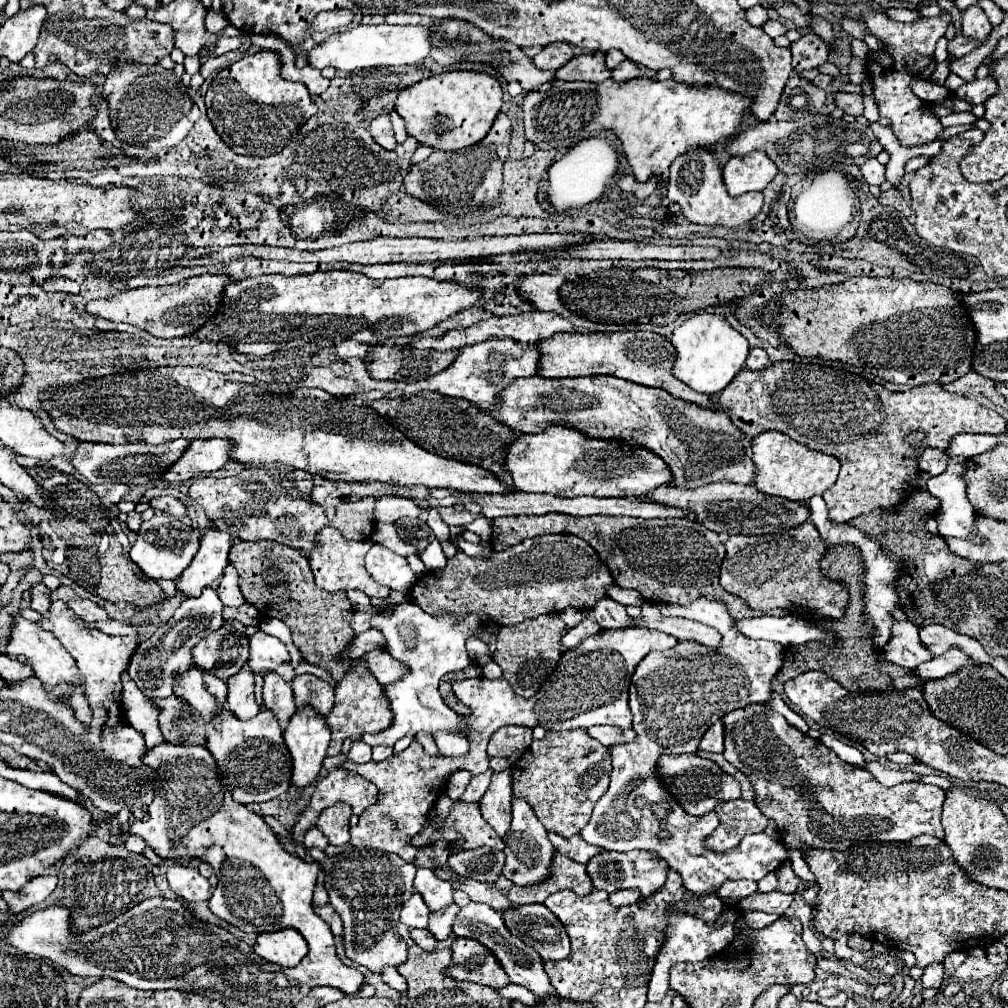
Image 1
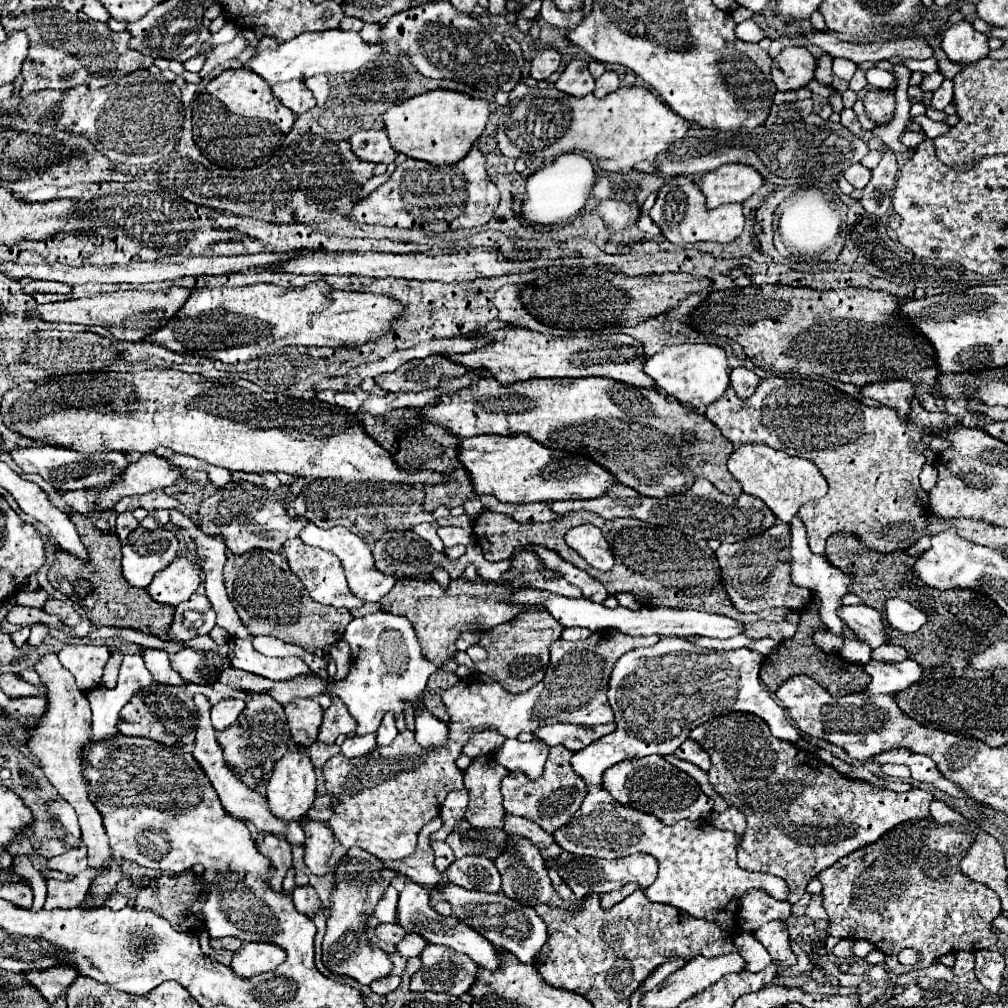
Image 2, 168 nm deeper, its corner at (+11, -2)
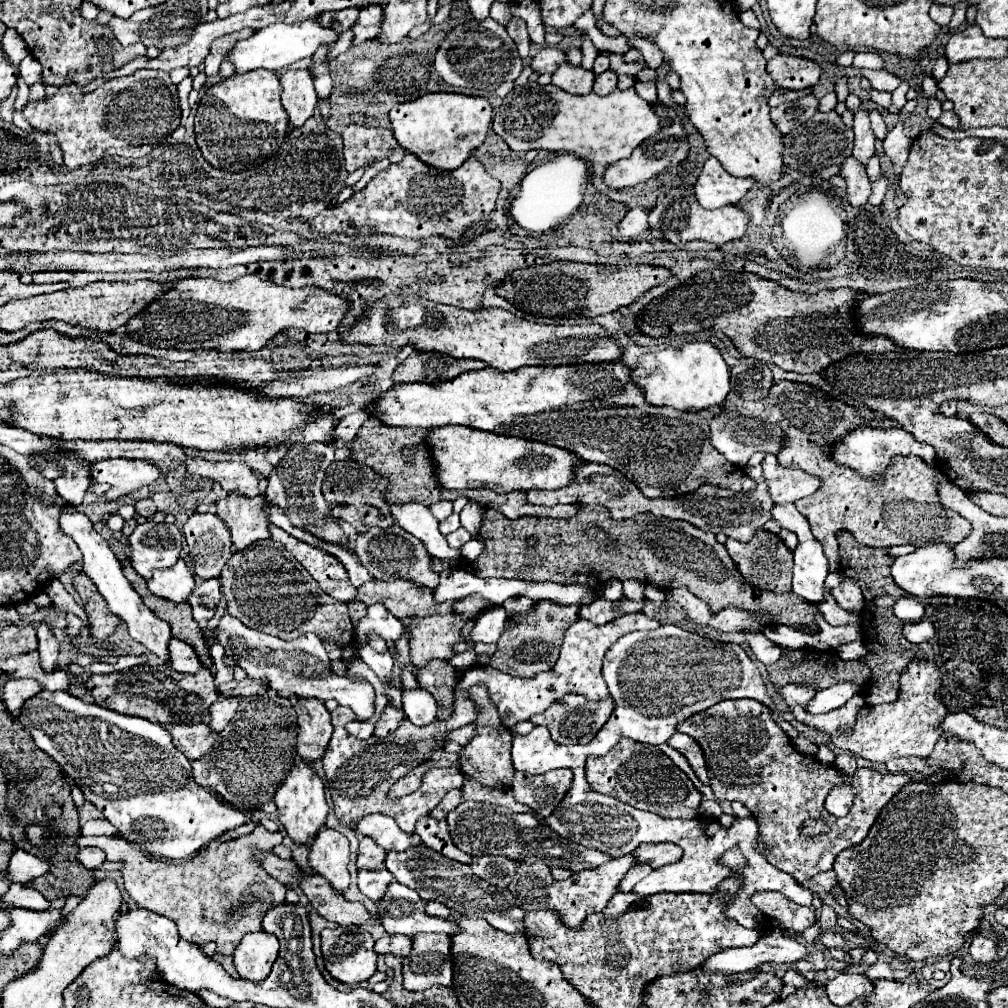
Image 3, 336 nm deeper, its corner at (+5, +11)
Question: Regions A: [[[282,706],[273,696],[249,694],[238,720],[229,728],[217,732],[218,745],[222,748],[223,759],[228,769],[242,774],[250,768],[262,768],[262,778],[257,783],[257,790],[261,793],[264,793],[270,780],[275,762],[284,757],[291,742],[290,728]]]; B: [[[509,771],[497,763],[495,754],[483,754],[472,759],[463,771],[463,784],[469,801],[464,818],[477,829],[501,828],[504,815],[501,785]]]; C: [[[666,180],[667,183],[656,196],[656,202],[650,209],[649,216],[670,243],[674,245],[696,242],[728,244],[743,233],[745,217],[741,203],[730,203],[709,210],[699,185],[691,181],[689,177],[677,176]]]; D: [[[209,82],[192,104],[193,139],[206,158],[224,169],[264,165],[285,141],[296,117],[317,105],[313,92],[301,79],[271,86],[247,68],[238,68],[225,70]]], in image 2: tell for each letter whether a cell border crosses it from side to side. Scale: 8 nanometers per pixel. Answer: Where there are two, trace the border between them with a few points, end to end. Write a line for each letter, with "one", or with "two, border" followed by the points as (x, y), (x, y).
A: one
B: one
C: one
D: two, border (271, 86), (271, 92), (296, 116)

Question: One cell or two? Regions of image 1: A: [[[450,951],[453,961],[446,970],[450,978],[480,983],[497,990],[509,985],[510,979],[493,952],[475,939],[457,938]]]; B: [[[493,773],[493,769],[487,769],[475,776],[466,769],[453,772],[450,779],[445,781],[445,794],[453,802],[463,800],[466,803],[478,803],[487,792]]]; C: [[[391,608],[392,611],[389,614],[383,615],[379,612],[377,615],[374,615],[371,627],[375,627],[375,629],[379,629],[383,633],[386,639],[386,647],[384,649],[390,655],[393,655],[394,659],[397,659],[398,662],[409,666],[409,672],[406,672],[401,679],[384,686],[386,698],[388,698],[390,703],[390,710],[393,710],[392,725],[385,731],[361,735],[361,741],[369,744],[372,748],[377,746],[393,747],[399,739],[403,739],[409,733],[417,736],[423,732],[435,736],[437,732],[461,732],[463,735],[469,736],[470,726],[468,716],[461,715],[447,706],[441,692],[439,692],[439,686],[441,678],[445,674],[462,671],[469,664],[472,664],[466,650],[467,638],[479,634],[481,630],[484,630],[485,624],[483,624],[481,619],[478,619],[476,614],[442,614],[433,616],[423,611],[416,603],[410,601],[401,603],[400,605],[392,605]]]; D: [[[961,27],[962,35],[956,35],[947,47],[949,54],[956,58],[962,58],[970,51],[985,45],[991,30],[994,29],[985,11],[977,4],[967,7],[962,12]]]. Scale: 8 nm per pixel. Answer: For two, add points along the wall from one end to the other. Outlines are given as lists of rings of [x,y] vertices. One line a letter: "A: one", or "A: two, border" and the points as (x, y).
A: one
B: two, border (473, 776), (460, 795), (460, 799)
C: one
D: two, border (962, 34), (976, 38), (979, 41), (987, 38)

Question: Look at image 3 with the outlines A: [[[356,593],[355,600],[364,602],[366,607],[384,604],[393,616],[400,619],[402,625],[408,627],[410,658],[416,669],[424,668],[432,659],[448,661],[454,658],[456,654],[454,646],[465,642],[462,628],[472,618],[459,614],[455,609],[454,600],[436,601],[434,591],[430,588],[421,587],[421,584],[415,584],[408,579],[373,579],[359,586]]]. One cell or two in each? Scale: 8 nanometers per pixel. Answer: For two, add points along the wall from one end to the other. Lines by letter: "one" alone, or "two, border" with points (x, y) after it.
A: one

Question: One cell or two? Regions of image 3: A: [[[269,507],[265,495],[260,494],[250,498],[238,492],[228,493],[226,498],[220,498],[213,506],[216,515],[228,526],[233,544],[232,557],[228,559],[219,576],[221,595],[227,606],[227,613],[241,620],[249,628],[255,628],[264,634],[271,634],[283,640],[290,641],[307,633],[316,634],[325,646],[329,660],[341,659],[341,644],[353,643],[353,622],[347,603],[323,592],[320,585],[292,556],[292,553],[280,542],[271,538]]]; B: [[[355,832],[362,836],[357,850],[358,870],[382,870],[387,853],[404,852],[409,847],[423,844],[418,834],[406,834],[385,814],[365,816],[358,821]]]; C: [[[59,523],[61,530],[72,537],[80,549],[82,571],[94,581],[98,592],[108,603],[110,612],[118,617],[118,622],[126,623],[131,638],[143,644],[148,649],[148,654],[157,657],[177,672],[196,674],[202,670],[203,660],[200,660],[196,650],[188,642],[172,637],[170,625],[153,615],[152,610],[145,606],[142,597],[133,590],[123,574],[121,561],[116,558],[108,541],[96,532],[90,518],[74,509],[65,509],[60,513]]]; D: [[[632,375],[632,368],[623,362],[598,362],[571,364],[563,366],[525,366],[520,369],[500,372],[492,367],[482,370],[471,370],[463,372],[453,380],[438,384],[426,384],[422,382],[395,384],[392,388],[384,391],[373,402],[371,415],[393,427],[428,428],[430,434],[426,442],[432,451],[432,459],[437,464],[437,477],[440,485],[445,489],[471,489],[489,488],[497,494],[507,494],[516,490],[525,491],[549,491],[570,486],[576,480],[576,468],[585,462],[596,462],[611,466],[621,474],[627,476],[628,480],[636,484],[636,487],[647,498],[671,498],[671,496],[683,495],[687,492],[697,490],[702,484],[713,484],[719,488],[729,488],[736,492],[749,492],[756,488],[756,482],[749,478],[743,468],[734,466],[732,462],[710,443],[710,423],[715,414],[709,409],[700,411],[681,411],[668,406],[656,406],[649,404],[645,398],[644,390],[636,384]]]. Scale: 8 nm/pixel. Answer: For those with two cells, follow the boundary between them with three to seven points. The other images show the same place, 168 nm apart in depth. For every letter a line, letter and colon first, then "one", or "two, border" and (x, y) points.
A: two, border (270, 537), (253, 541), (246, 547), (233, 551)
B: two, border (362, 836), (367, 835), (371, 837), (386, 853)
C: two, border (173, 637), (167, 643), (171, 666)
D: two, border (430, 430), (436, 426), (458, 424), (537, 439), (569, 449), (582, 461)

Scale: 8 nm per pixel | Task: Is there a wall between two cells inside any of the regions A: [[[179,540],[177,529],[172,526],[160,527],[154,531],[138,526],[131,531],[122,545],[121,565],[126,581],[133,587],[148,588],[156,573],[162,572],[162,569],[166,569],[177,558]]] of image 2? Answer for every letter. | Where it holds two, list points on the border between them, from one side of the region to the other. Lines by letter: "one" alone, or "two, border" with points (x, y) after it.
A: one

